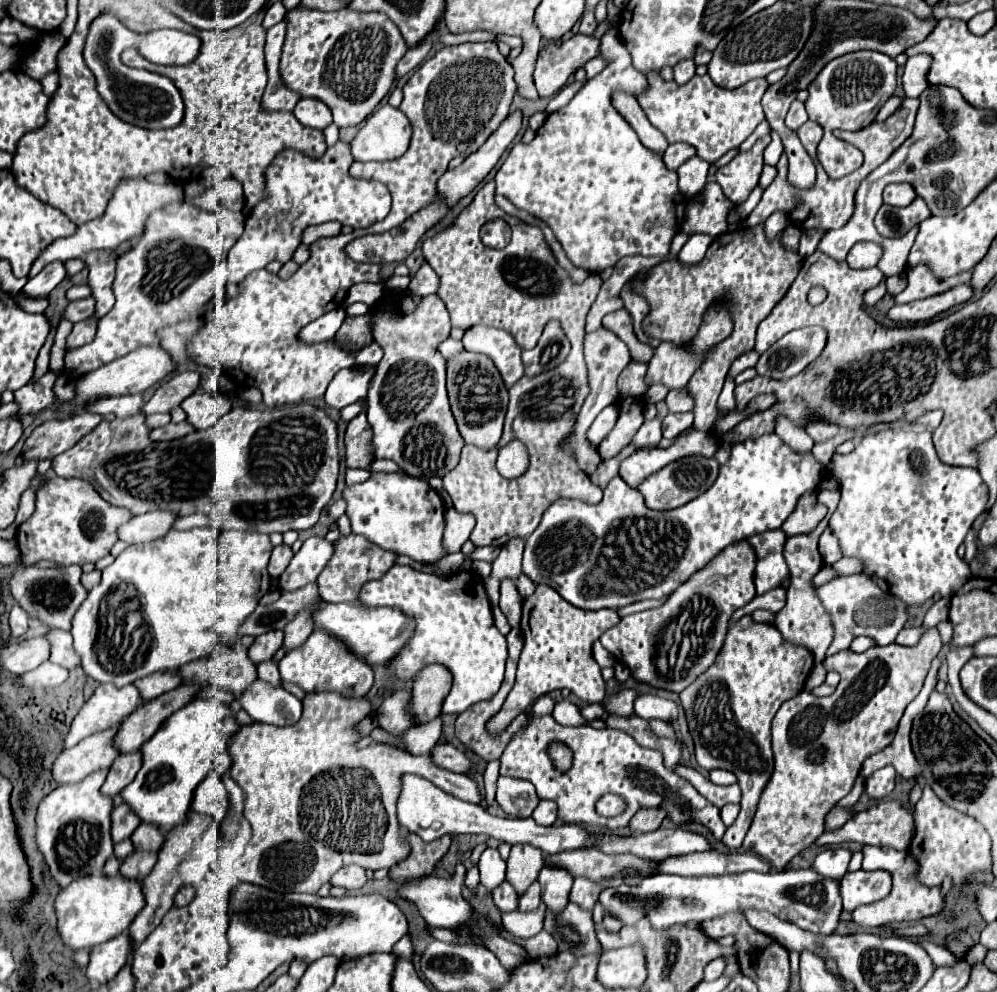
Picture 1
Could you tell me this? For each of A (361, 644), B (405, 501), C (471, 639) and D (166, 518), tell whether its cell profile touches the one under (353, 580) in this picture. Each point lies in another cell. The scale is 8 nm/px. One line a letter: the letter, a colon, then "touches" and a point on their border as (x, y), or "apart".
A: touches (340, 602)
B: touches (375, 543)
C: touches (373, 580)
D: apart

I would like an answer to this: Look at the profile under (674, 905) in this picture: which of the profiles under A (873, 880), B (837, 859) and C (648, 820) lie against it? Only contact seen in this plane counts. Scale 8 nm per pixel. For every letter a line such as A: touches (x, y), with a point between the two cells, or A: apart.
A: touches (840, 894)
B: touches (822, 875)
C: apart

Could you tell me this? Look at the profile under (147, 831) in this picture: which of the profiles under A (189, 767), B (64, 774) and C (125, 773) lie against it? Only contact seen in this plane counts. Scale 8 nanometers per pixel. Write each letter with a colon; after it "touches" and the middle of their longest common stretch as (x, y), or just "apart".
A: touches (155, 825)
B: apart
C: apart

